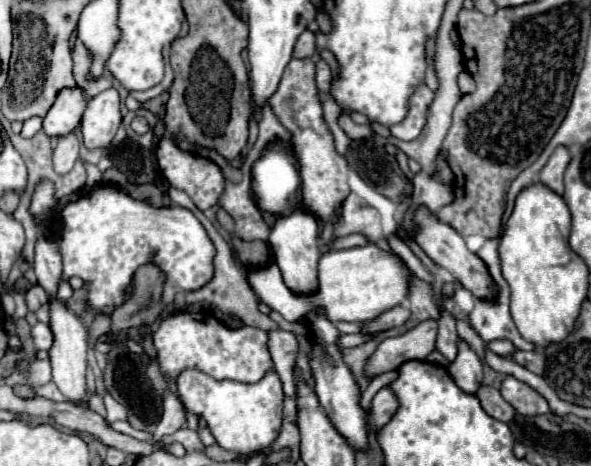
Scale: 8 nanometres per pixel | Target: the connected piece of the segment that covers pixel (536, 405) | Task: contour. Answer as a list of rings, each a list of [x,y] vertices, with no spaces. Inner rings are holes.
[[[514,376],[504,378],[504,382],[500,386],[500,394],[516,412],[530,414],[530,416],[548,412],[548,402],[536,390],[532,390],[528,384],[516,380]]]

